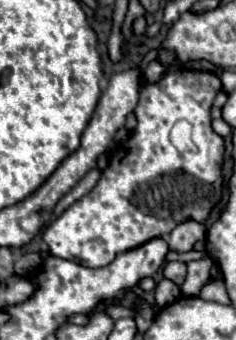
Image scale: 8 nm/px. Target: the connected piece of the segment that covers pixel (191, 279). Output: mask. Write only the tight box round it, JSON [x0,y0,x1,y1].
[180,256,212,296]

